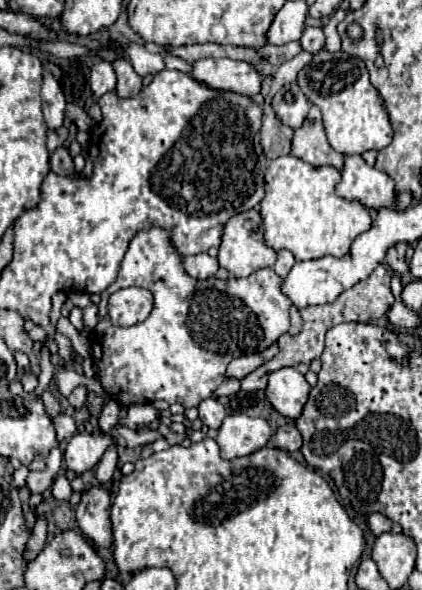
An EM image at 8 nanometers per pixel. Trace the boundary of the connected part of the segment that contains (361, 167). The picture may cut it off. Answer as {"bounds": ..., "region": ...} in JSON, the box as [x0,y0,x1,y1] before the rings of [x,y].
{"bounds":[337,155,397,209],"region":[[[347,155],[341,171],[337,193],[347,201],[359,201],[367,209],[395,209],[397,193],[395,183],[387,173],[369,167],[361,155]]]}

